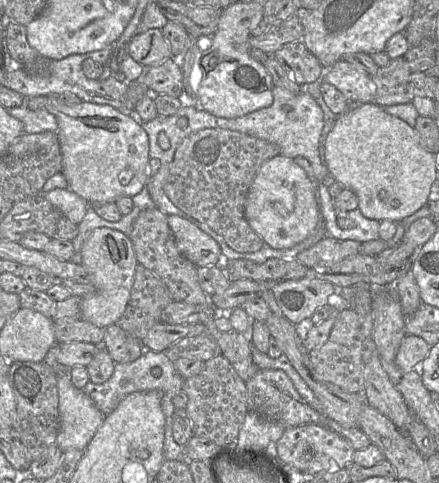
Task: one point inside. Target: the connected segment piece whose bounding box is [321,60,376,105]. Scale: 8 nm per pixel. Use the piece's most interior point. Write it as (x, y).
(358, 88)

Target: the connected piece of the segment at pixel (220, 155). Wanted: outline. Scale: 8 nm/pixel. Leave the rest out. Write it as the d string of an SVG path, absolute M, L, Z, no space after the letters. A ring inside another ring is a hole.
M208 128L186 137L177 147L164 191L182 212L209 226L239 253L252 253L264 245L244 214L248 190L262 164L279 155L277 145L239 131Z

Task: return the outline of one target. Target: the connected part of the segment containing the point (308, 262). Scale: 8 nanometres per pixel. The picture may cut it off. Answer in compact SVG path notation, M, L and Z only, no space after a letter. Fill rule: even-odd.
M326 236L297 255L297 260L307 268L329 266L359 253L359 242Z

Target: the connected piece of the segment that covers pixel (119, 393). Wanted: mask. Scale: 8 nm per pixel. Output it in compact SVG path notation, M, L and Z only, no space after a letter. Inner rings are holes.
M144 350L142 355L132 362L115 363L113 373L106 382L95 384L89 381L82 390L91 398L105 416L111 413L117 407L118 403L128 394L139 391L161 391L161 408L165 416L164 460L185 461L184 449L174 440L172 433L172 416L175 411L172 399L182 388L184 380L175 370L173 361L168 357L166 352Z

